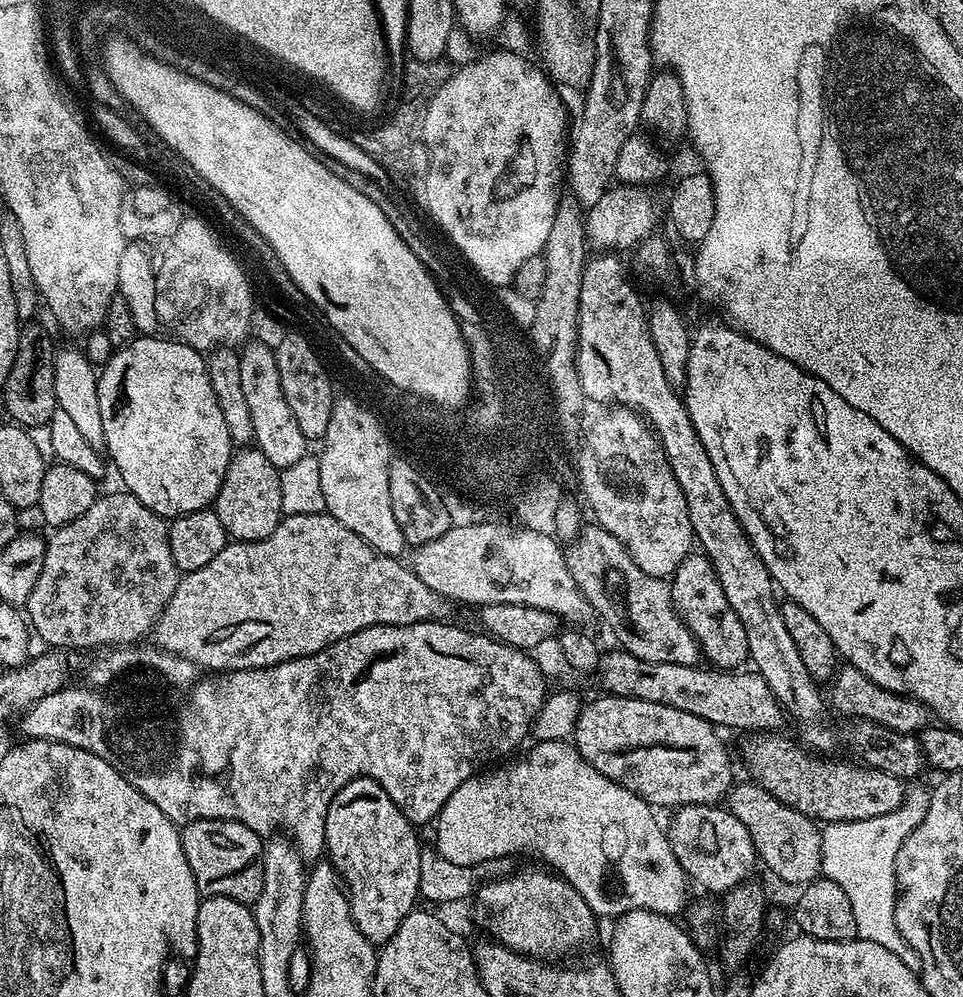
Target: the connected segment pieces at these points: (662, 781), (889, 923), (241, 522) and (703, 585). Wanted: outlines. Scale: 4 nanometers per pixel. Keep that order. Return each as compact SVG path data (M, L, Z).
M600 694L597 700L583 705L577 720L574 743L594 770L638 794L657 809L675 810L685 804L719 805L734 787L732 760L720 741L721 733L694 714L658 702L642 702L625 696Z
M909 787L904 793L904 801L897 809L882 817L866 818L865 821L838 821L825 823L820 837L822 838L822 862L820 871L827 879L838 882L850 898L854 910L857 937L866 942L874 942L898 954L906 966L917 974L922 970L922 958L896 925L896 859L902 842L926 818L930 806L930 792L926 787Z
M244 446L233 451L232 461L228 463L214 501L214 510L229 537L233 541L243 542L261 540L274 534L282 519L281 506L280 469L274 466L274 462L270 462L270 458L266 458L266 454L255 446Z
M689 554L672 573L670 587L672 604L676 607L681 622L692 631L692 637L700 645L703 659L709 665L721 670L743 669L750 660L746 630L742 626L738 614L734 614L734 606L730 606L730 602L726 602L722 582L718 582L718 574L707 556Z

